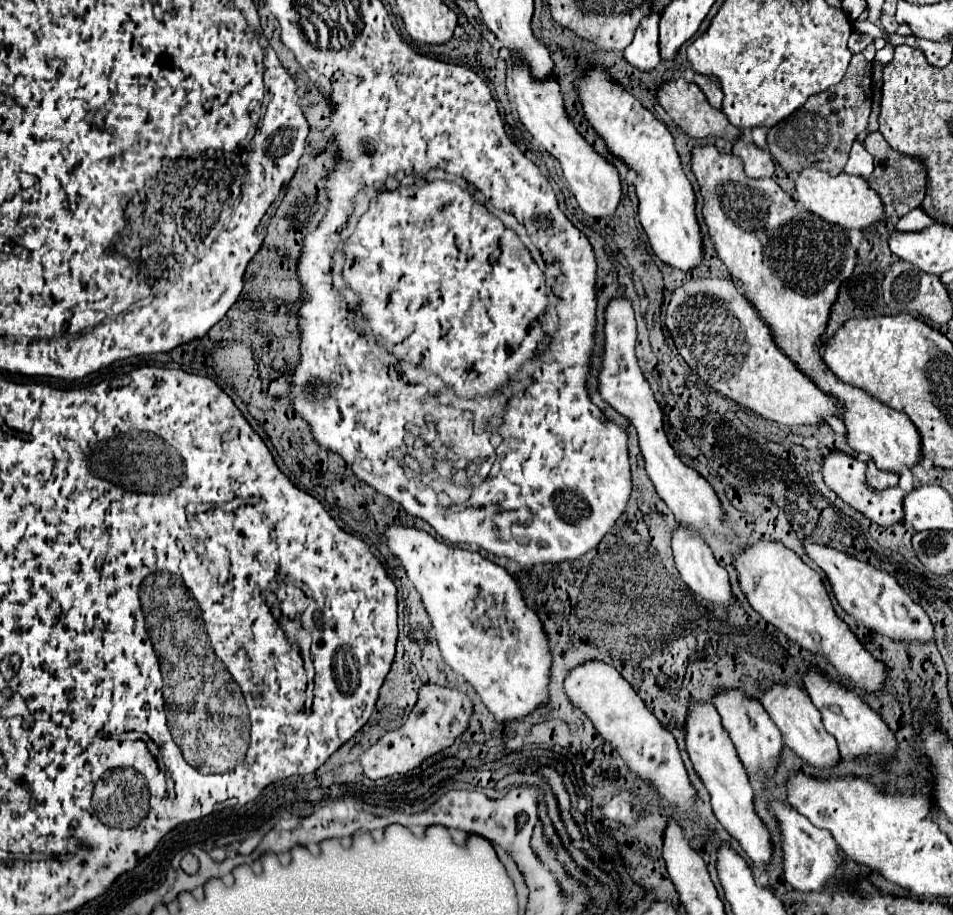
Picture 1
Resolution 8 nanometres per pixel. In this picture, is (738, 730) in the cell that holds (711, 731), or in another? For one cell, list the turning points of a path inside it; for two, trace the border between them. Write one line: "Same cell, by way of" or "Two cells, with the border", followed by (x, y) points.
Two cells, with the border (712, 701), (715, 709), (719, 712), (721, 725), (727, 731), (733, 745), (735, 745), (739, 759), (747, 770), (750, 784), (755, 791)

